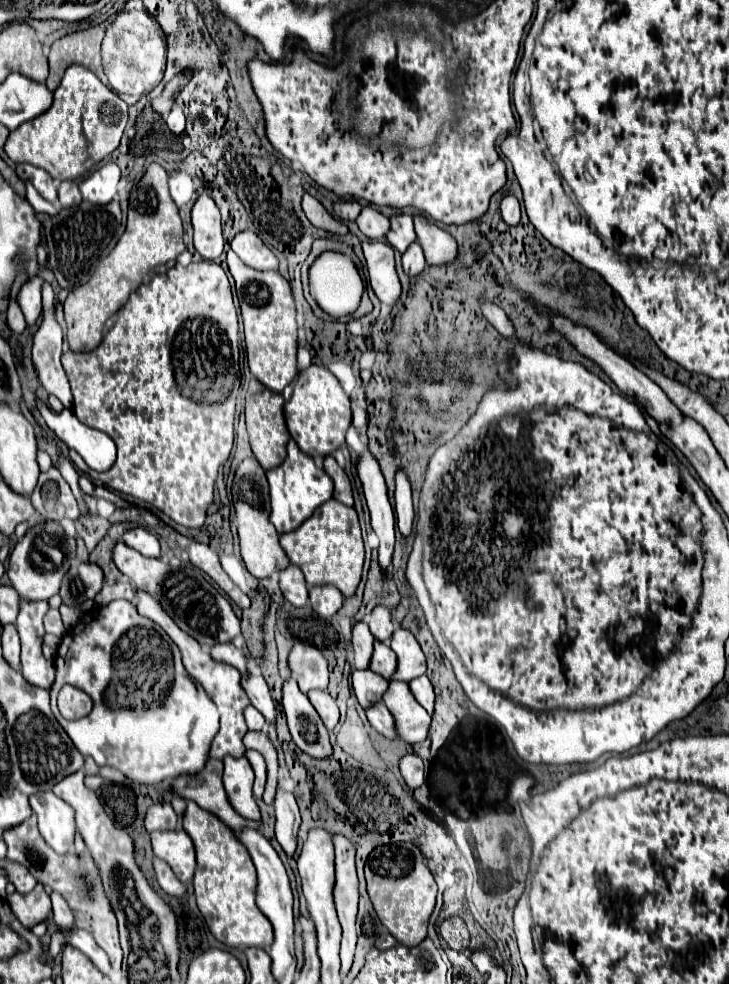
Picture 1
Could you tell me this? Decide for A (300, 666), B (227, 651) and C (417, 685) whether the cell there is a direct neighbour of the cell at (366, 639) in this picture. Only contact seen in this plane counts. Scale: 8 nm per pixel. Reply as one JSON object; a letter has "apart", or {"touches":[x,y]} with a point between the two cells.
{"A":"apart","B":"apart","C":"apart"}

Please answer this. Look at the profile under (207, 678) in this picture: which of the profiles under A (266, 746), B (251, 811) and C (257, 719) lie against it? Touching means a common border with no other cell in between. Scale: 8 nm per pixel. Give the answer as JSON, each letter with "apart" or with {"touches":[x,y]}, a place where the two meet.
{"A":{"touches":[243,741]},"B":{"touches":[232,755]},"C":{"touches":[244,718]}}

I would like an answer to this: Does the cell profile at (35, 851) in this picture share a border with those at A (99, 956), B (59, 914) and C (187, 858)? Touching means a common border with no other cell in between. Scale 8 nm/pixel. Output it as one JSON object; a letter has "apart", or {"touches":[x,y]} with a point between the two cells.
{"A":{"touches":[92,936]},"B":{"touches":[68,906]},"C":"apart"}

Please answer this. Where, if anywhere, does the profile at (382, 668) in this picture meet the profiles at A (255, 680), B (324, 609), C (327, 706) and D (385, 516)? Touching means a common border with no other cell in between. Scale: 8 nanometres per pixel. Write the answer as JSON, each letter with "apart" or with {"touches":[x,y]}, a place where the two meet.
{"A":"apart","B":"apart","C":"apart","D":"apart"}

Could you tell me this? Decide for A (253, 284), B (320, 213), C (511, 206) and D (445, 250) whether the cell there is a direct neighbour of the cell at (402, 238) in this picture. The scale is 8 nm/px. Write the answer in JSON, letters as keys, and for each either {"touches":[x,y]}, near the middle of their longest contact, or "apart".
{"A":"apart","B":"apart","C":"apart","D":{"touches":[414,228]}}

